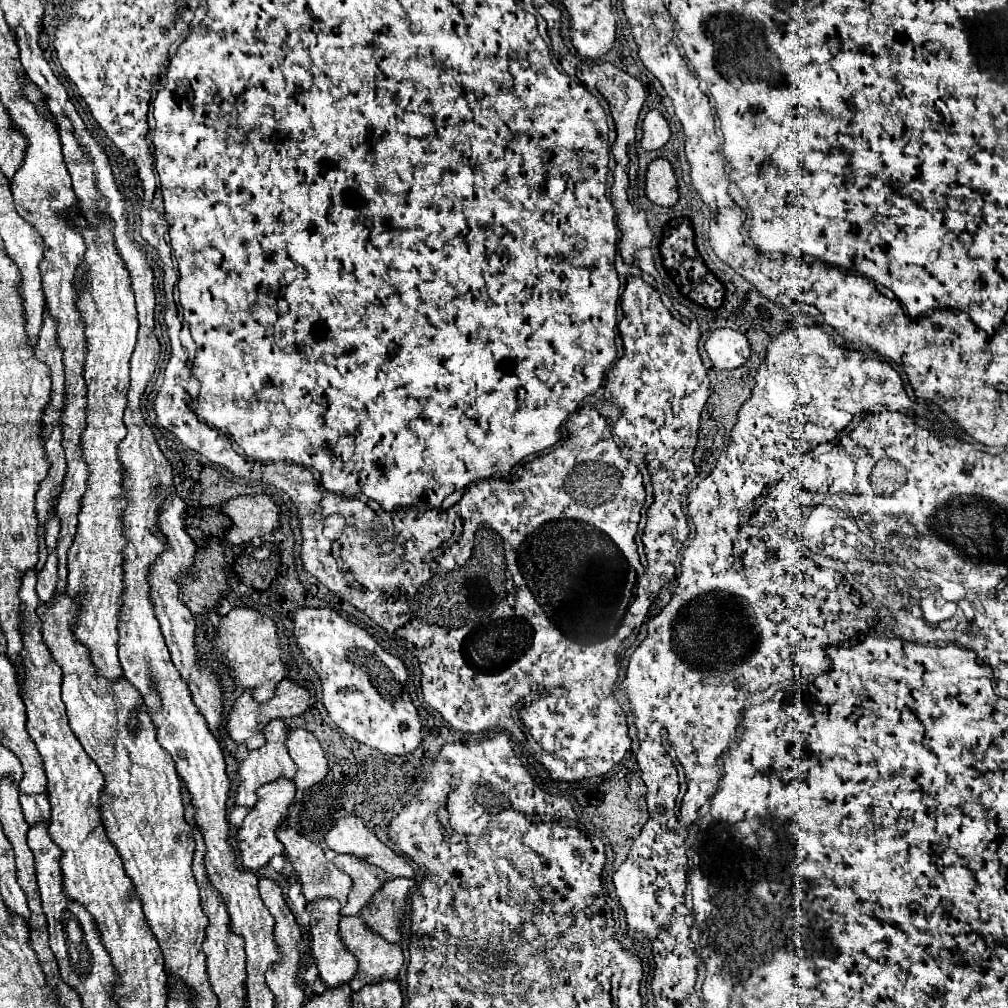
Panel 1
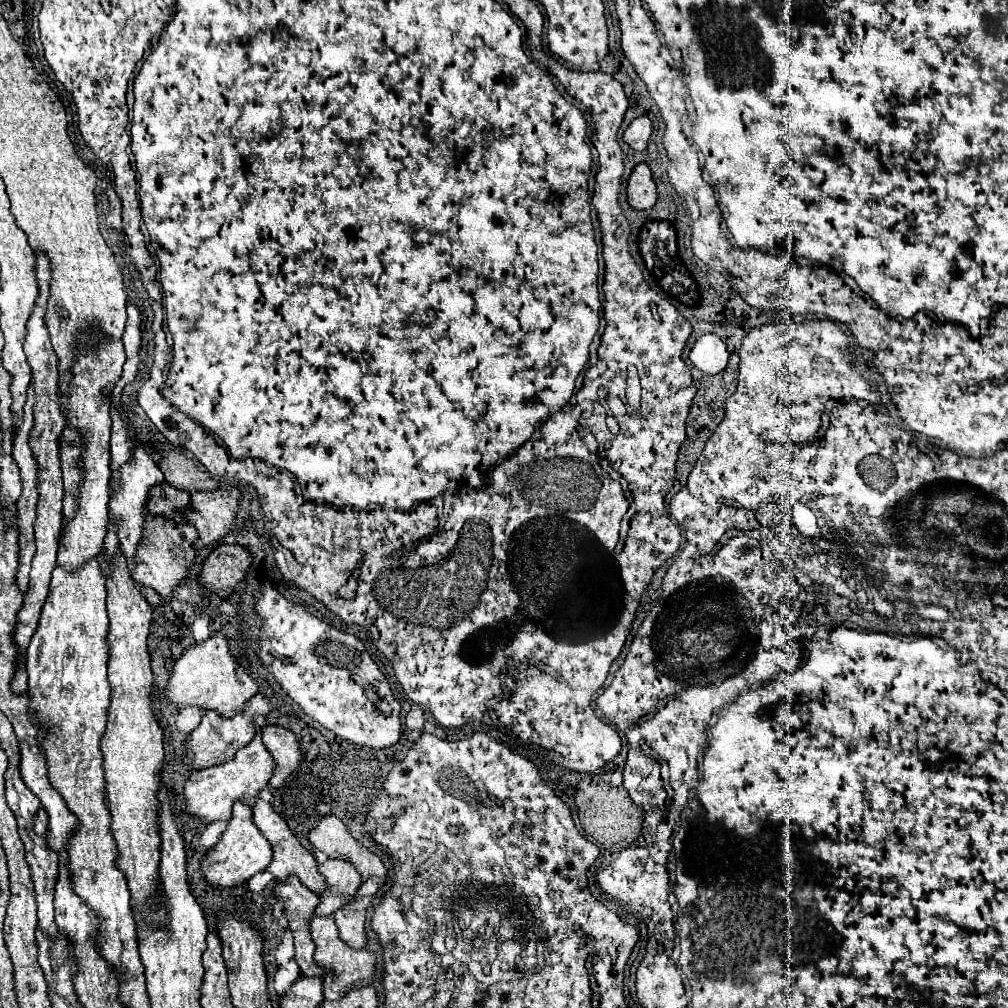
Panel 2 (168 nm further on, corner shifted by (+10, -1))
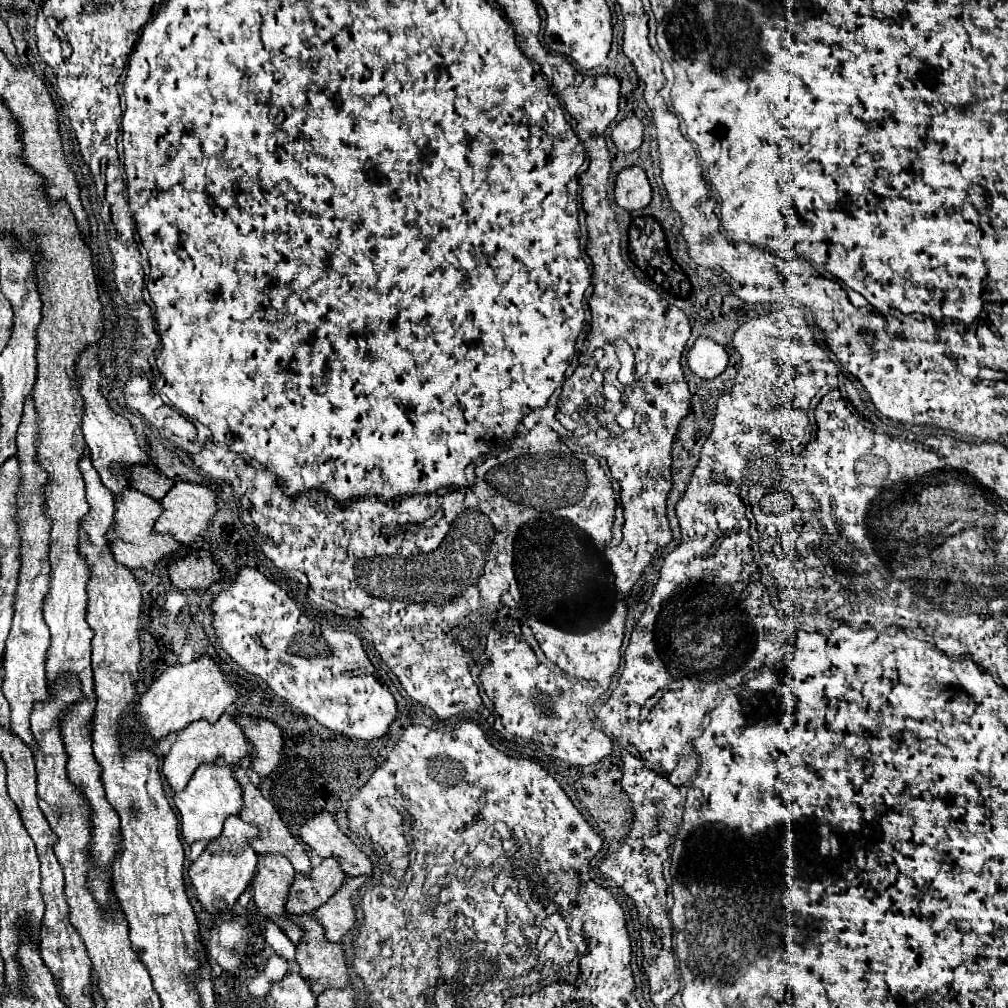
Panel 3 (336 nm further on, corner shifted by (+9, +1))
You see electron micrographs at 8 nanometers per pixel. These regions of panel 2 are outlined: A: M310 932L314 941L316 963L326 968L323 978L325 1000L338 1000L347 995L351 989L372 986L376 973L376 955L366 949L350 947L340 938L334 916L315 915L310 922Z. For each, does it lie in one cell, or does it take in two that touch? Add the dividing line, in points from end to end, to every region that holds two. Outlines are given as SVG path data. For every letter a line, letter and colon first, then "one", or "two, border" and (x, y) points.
A: one

